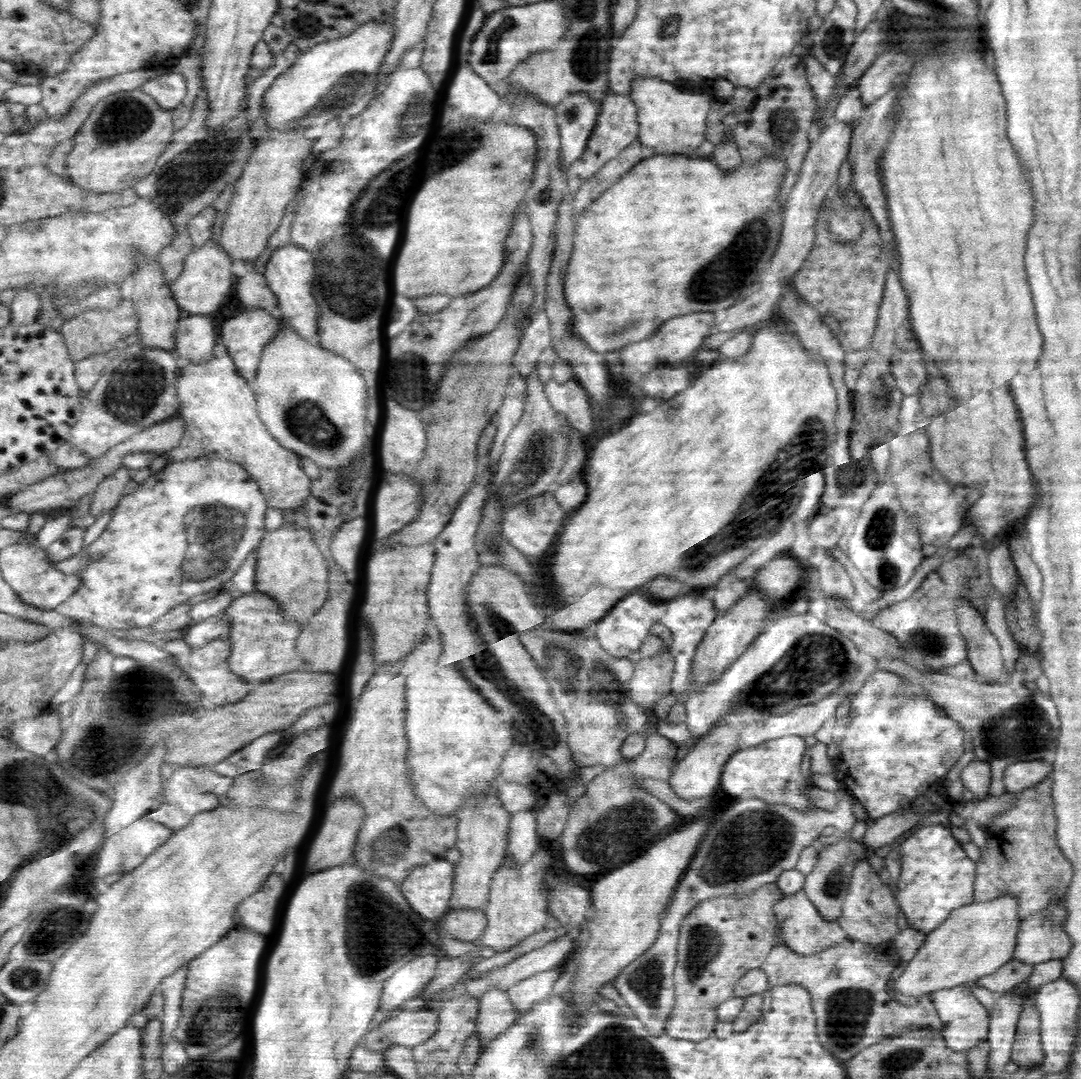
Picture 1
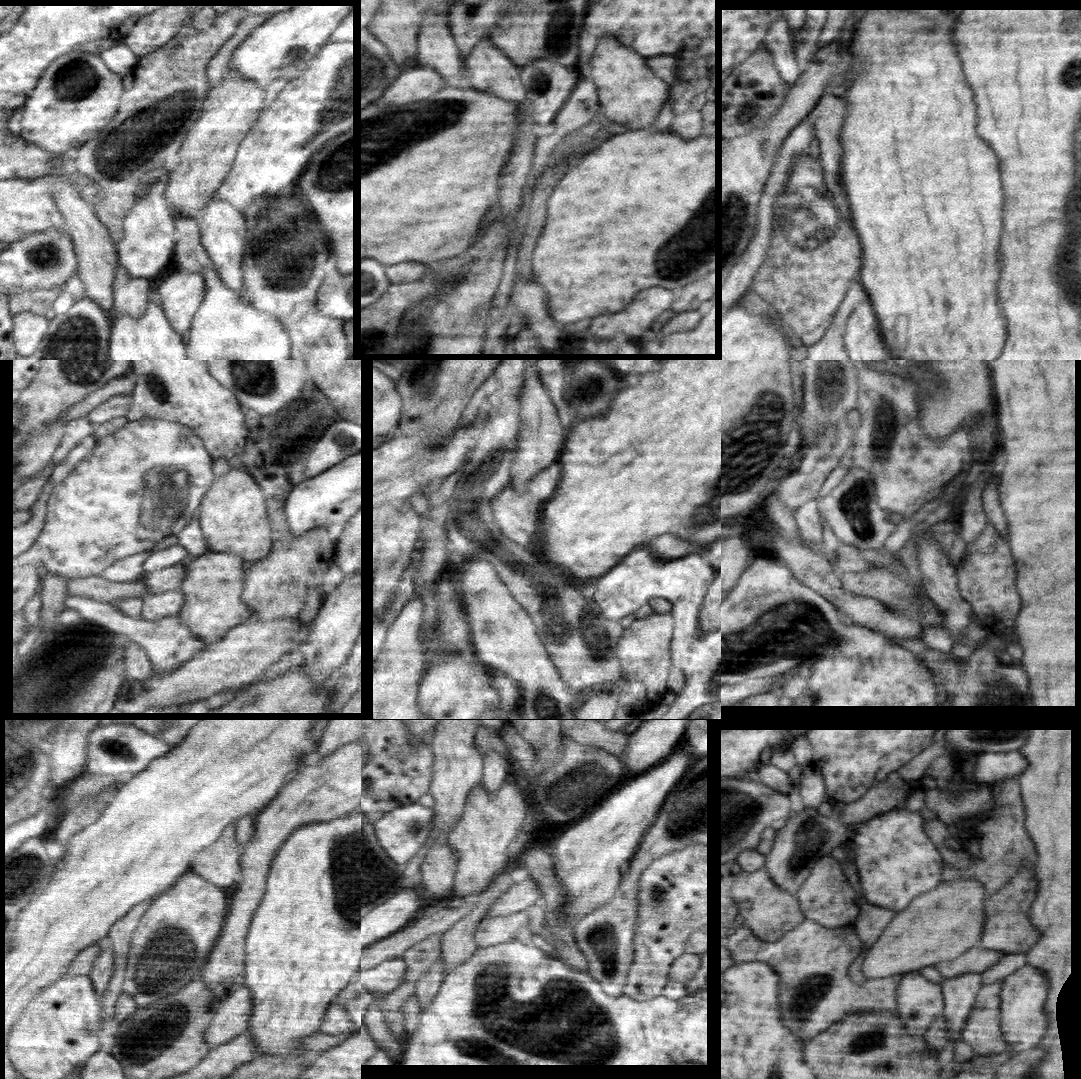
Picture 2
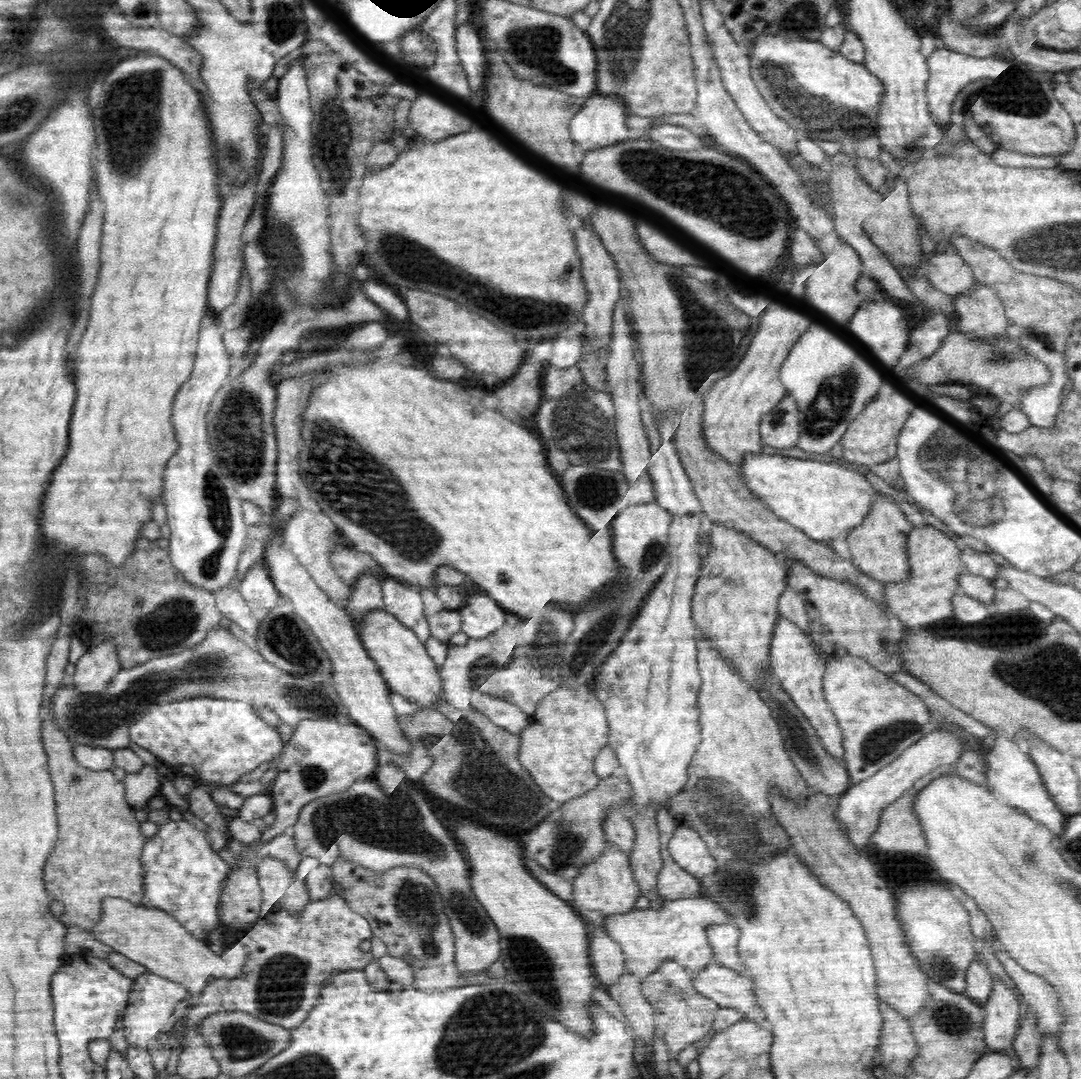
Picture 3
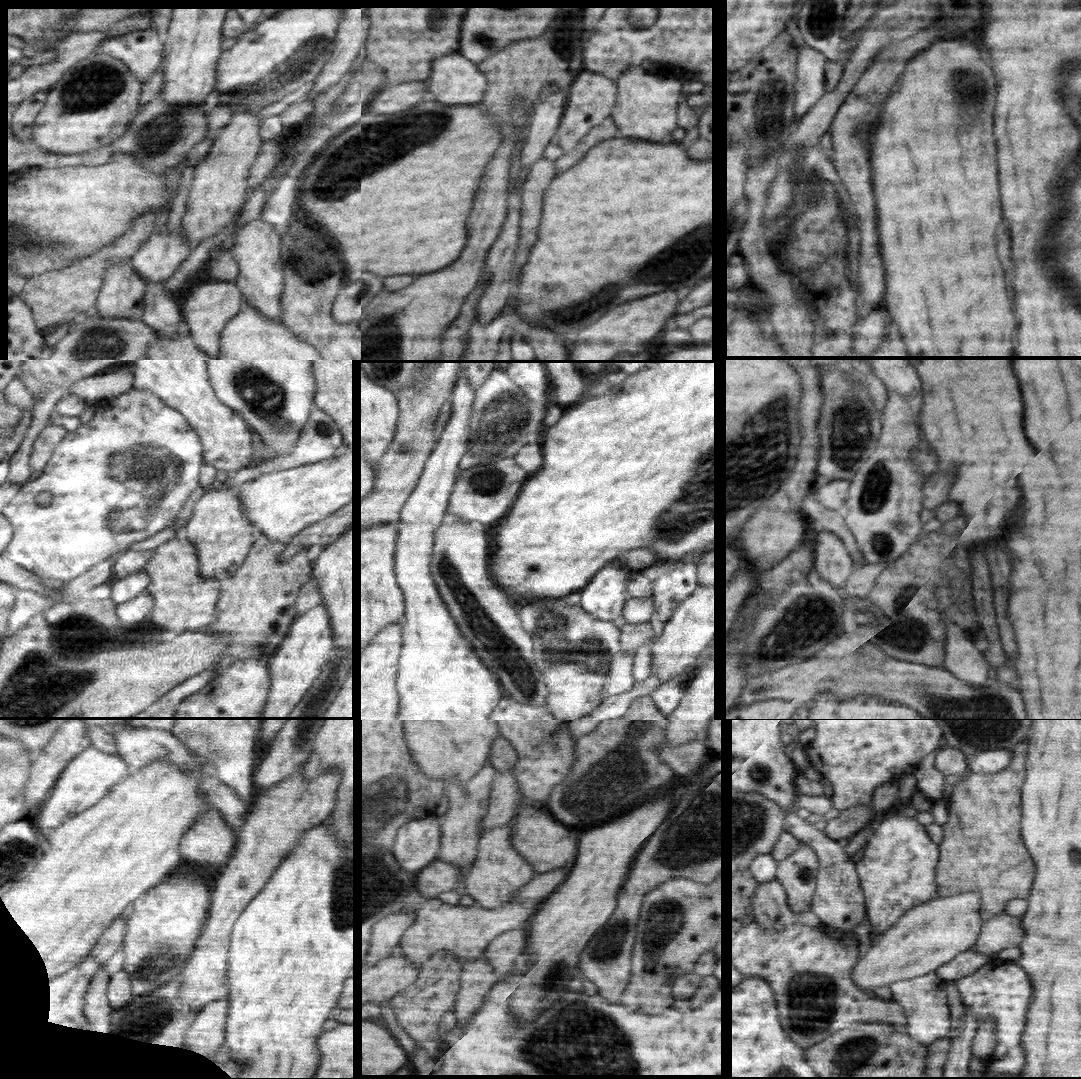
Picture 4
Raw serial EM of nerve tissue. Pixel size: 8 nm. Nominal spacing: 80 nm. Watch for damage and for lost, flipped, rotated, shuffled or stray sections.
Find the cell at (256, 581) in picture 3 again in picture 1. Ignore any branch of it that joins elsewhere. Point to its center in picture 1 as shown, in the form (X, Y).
(834, 580)

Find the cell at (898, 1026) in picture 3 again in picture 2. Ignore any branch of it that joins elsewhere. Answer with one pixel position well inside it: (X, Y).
(232, 1018)

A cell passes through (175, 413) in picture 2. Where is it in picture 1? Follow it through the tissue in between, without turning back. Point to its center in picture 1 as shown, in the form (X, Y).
(218, 409)

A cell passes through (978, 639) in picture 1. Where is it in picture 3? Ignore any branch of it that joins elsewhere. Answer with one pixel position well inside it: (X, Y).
(98, 668)

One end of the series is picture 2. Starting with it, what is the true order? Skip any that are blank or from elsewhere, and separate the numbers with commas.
2, 1, 4, 3

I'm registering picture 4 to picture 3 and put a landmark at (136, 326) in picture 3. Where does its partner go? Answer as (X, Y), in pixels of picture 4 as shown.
(957, 307)

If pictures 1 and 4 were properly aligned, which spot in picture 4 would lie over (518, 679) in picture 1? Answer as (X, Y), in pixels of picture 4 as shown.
(507, 637)

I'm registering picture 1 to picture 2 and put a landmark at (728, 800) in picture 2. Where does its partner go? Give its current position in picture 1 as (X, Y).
(764, 817)

